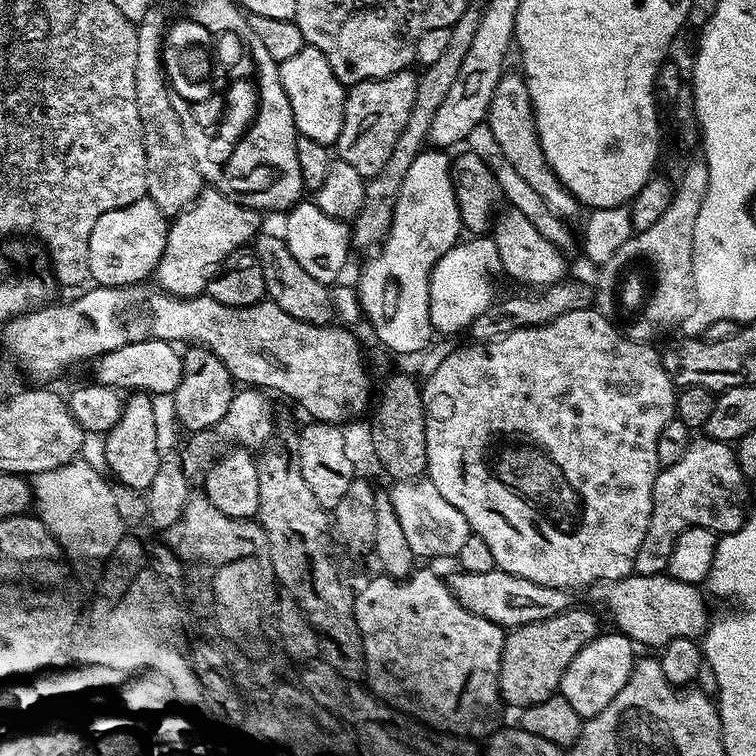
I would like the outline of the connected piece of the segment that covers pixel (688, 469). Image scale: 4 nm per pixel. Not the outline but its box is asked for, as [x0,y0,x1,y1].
[635,438,749,576]

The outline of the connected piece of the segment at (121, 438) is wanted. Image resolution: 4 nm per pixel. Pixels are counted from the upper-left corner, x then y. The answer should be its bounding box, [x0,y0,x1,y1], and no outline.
[103,390,162,490]

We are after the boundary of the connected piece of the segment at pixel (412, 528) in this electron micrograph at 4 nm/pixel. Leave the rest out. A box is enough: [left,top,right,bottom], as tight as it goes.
[390,478,470,558]

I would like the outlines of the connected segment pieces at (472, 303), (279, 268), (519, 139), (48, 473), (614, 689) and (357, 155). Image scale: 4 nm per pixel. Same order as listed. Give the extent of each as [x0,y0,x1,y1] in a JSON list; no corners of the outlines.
[[428,238,500,333],[254,230,334,324],[486,71,578,218],[30,458,126,561],[559,634,634,718],[334,70,417,176]]

